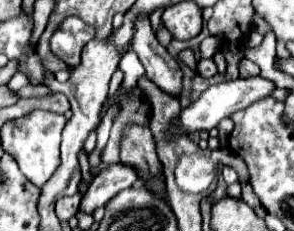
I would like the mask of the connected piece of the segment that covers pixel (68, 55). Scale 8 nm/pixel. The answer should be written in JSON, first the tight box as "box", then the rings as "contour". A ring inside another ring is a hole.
{"box":[50,17,96,67],"contour":[[[68,17],[68,21],[62,21],[62,29],[54,33],[50,47],[68,67],[78,67],[84,45],[94,37],[96,37],[94,27],[86,25],[82,19]]]}

